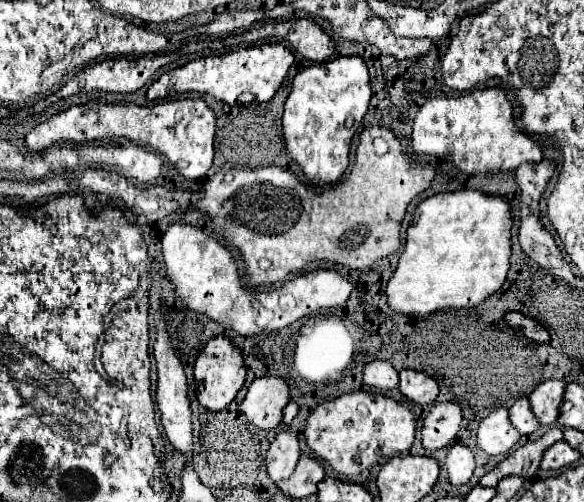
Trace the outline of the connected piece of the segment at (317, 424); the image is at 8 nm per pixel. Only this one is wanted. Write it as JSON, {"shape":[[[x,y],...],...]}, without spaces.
{"shape":[[[355,391],[321,403],[307,417],[305,437],[311,451],[325,459],[337,473],[359,475],[381,459],[411,449],[415,439],[415,415],[407,405],[381,393]]]}

